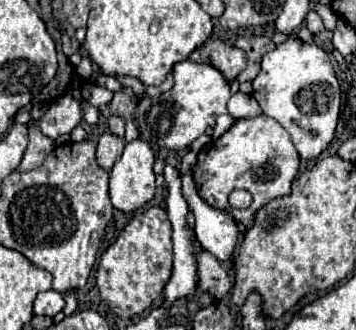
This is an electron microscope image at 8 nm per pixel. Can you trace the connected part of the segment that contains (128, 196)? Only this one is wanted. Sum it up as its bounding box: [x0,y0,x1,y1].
[109,139,155,213]

